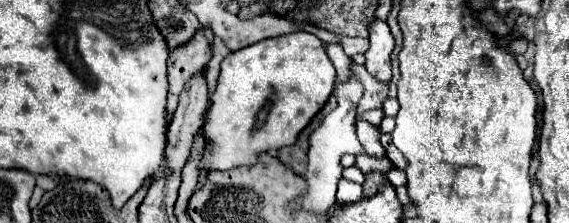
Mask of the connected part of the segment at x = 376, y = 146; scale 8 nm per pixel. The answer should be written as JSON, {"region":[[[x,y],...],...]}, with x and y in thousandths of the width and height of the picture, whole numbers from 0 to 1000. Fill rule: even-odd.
{"region":[[[627,543],[627,605],[631,605],[631,632],[641,668],[641,695],[652,695],[652,704],[663,704],[663,713],[677,704],[677,668],[666,632],[670,596],[666,596],[663,570],[656,570],[645,543]]]}

